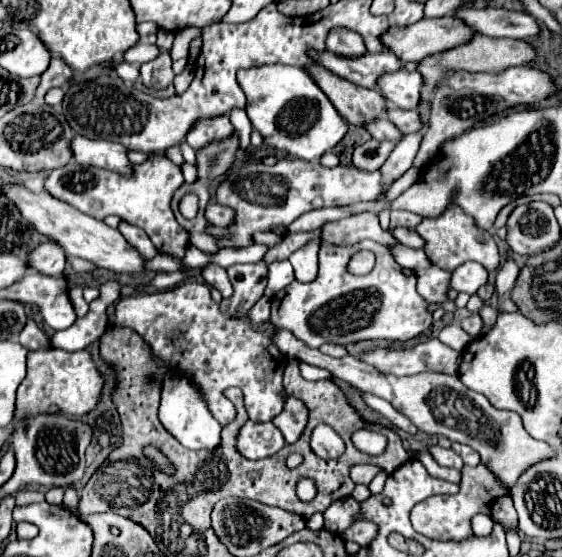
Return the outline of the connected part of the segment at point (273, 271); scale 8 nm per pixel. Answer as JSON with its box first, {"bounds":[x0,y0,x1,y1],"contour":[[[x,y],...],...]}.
{"bounds":[265,260,295,298],"contour":[[[289,260],[269,264],[269,284],[265,288],[265,296],[267,298],[275,296],[279,290],[289,286],[293,280],[295,280],[295,276],[293,276],[293,266]]]}

